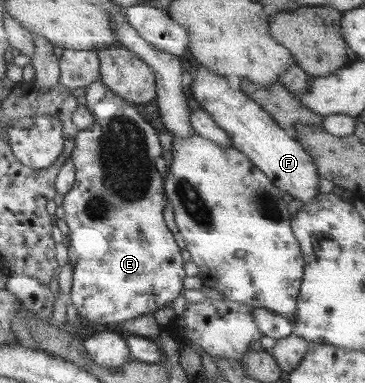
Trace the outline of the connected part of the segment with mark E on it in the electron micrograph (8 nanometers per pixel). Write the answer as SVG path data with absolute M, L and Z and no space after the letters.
M102 80L94 81L85 88L86 106L93 112L95 118L95 126L89 130L80 130L76 137L76 146L72 157L77 166L76 180L72 190L66 193L63 198L64 211L66 216L64 221L70 229L70 244L68 246L68 264L73 266L73 289L67 296L78 311L79 317L83 317L93 324L106 323L122 323L125 325L127 321L137 319L141 315L149 315L163 309L169 301L175 301L179 295L183 295L183 279L185 279L185 259L181 255L181 247L175 243L173 233L169 231L169 227L165 225L163 219L163 211L169 203L167 194L165 193L164 183L169 173L169 166L165 163L163 157L163 147L159 141L159 133L157 129L147 122L145 118L139 114L140 109L131 104L120 94L115 93L109 86L105 85Z

